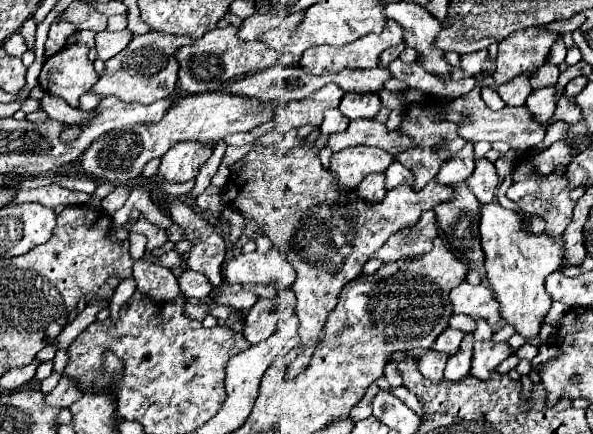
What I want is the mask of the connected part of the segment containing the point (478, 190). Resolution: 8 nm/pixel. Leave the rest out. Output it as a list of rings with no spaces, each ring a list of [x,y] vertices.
[[[485,157],[475,161],[475,171],[469,177],[469,189],[481,203],[491,203],[499,185],[499,177],[495,165],[489,163]]]

